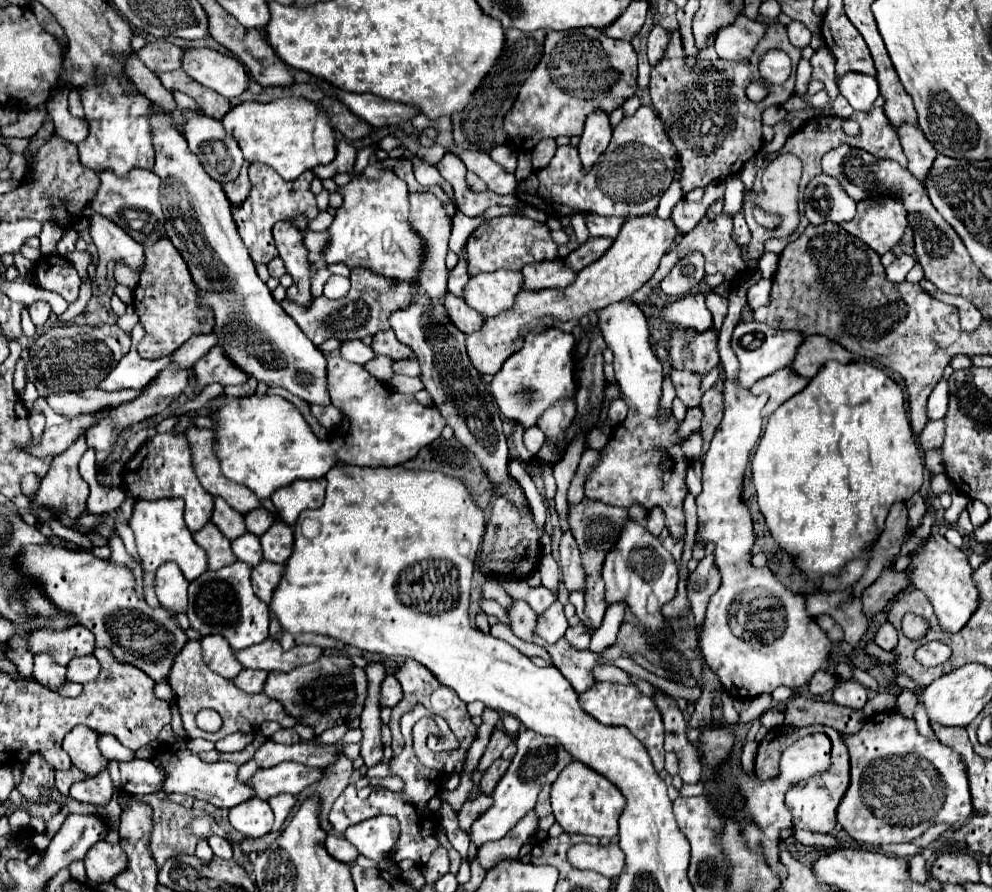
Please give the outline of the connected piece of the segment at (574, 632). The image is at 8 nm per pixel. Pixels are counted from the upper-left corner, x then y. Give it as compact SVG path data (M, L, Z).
M579 623L577 627L569 627L567 633L565 633L565 639L579 651L583 649L589 649L589 639L591 639L591 633L587 631L587 627L583 623Z

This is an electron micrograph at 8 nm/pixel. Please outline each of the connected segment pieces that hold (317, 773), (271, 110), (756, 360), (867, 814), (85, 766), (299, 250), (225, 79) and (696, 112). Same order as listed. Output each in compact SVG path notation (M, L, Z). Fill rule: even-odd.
M279 763L271 769L259 769L247 785L259 799L271 799L281 793L299 793L313 781L321 779L321 769L313 769L301 763Z
M285 97L285 99L279 99L279 101L271 101L271 103L249 103L247 101L247 103L235 105L221 119L221 123L225 127L225 133L231 135L239 143L245 161L269 165L287 181L297 179L303 171L313 169L315 165L321 165L321 163L325 165L335 157L335 133L333 133L333 127L329 125L327 117L307 99L299 99L299 97L289 99L289 97Z
M757 321L739 323L731 337L731 349L735 351L735 355L739 359L737 383L743 389L749 389L755 381L775 373L777 369L787 367L791 363L791 359L795 357L795 351L801 341L803 341L803 335L799 335L795 331L773 331L771 327L765 327L765 323L757 323Z
M883 711L867 721L857 733L842 735L846 746L851 746L851 783L837 807L837 823L859 843L865 845L895 845L913 843L929 827L945 823L951 827L961 827L971 817L971 795L965 775L965 765L955 751L931 741L917 733L915 721L905 719L897 711Z
M77 725L63 741L63 749L69 753L73 765L89 777L99 775L107 765L107 759L101 755L97 745L99 737L101 735L91 731L89 727Z
M279 221L273 227L275 245L279 251L279 257L283 259L287 273L293 277L293 285L287 289L287 301L293 301L297 305L309 305L313 301L309 293L309 257L307 249L303 247L303 235L299 229L289 225L287 221Z
M207 47L185 49L181 67L197 83L225 97L241 95L249 83L249 75L245 67L235 57L227 57Z
M769 23L767 25L767 31L763 35L763 39L757 43L755 47L755 57L751 57L749 61L745 61L747 65L743 67L743 61L729 61L729 59L715 59L709 61L709 59L695 59L693 65L687 65L687 55L685 55L685 49L683 49L683 41L681 41L681 33L679 31L673 31L671 33L671 43L667 45L667 51L663 55L663 59L653 65L651 69L651 101L653 101L653 109L657 111L659 119L663 121L663 127L671 139L671 143L675 145L677 149L677 155L679 155L679 161L681 161L681 189L683 189L683 195L687 195L689 191L693 191L695 187L707 187L713 179L723 179L723 177L729 177L729 175L735 175L741 171L741 167L745 165L745 161L749 161L763 145L763 137L761 137L761 113L767 109L767 107L773 107L773 105L783 105L793 93L795 93L795 87L793 87L793 79L789 83L783 83L783 85L767 85L767 97L759 103L753 103L747 95L745 95L745 89L749 87L749 83L755 79L757 81L757 59L767 51L767 49L773 49L773 47L779 47L783 49L791 61L793 61L793 67L797 67L799 59L801 59L801 49L793 47L787 39L787 31L781 23ZM729 107L731 107L731 123L721 123L725 117L729 119Z

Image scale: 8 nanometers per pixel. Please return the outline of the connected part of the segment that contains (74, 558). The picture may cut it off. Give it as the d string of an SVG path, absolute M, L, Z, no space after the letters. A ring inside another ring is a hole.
M27 545L19 551L19 557L15 557L15 569L17 573L21 573L23 577L31 579L41 591L43 595L57 607L59 615L53 617L39 617L39 615L31 615L27 617L27 627L31 629L55 629L55 631L65 631L67 627L71 627L71 619L75 617L79 625L87 627L93 635L95 635L95 647L109 647L113 651L113 655L119 661L129 661L135 667L139 667L141 671L145 671L153 681L167 681L173 657L181 651L181 647L187 643L185 633L181 631L181 627L175 623L173 613L169 613L167 609L159 607L159 609L151 609L143 599L139 599L133 593L133 585L135 579L131 575L131 571L127 567L121 565L111 565L109 561L97 559L91 553L85 551L69 551L63 547L53 547L53 545Z

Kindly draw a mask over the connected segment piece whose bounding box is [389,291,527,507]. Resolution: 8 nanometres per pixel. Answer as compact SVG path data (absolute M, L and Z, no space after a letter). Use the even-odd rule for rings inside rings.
M419 291L417 301L411 303L407 309L395 311L389 321L397 339L411 347L411 351L417 355L421 367L419 379L423 381L425 391L433 397L435 409L455 431L455 439L463 443L467 451L477 455L483 471L495 487L495 493L503 499L511 499L515 507L527 507L527 497L519 481L509 473L509 449L505 433L501 429L499 407L495 407L487 385L471 365L465 351L465 335L445 315L441 299L431 301L423 295L423 291Z

